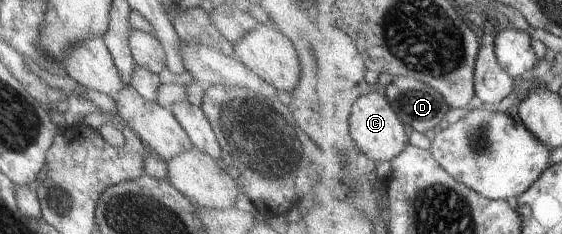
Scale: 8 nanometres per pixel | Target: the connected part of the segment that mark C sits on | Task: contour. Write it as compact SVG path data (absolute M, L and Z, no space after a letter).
M372 91L357 98L353 104L349 121L352 138L359 149L373 161L391 161L408 146L404 123L400 120L399 113L396 112L385 93Z

